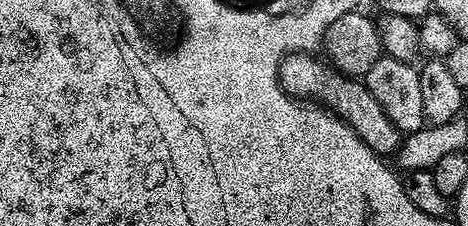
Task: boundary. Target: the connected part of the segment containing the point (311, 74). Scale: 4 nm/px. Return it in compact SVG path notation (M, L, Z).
M313 54L287 55L278 70L278 80L282 91L290 98L309 101L338 116L354 130L360 141L364 141L364 145L368 145L368 149L372 149L372 153L383 157L397 156L404 142L402 131L396 129L392 121L388 121L388 113L380 109L380 101L372 97L363 80L347 79L345 75L334 70L329 62L321 63Z

